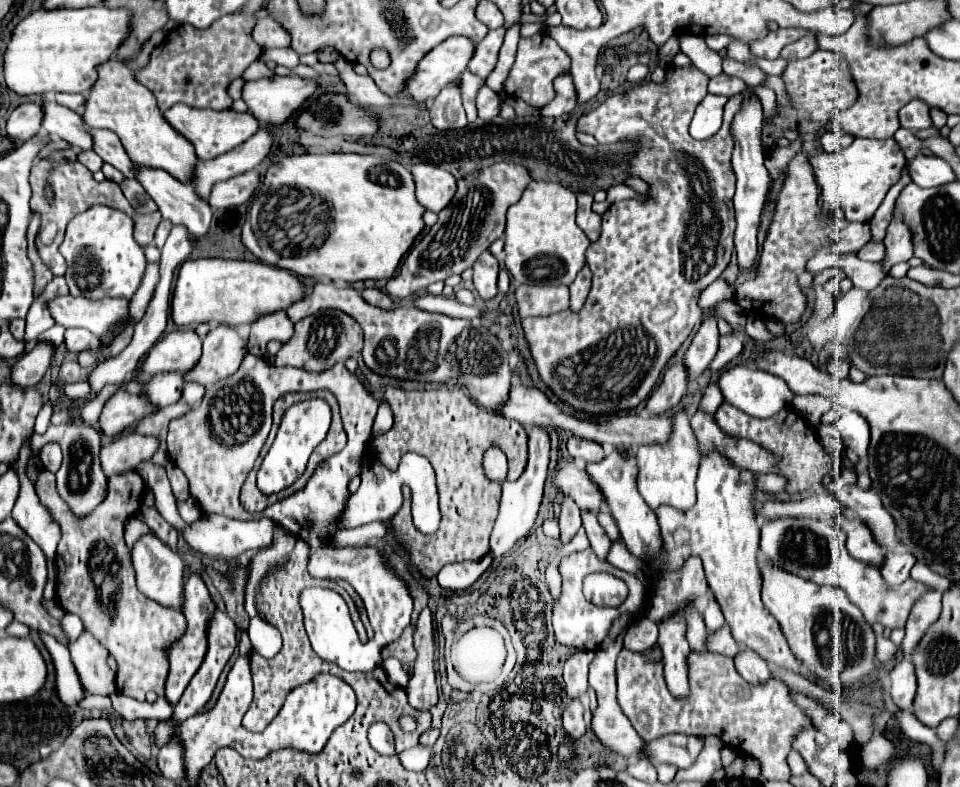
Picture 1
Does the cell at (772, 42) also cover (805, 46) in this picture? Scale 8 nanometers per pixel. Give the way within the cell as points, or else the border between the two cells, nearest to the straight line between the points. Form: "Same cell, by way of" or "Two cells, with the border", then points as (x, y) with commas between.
Two cells, with the border (780, 57), (780, 52), (784, 46), (809, 35), (809, 31)

